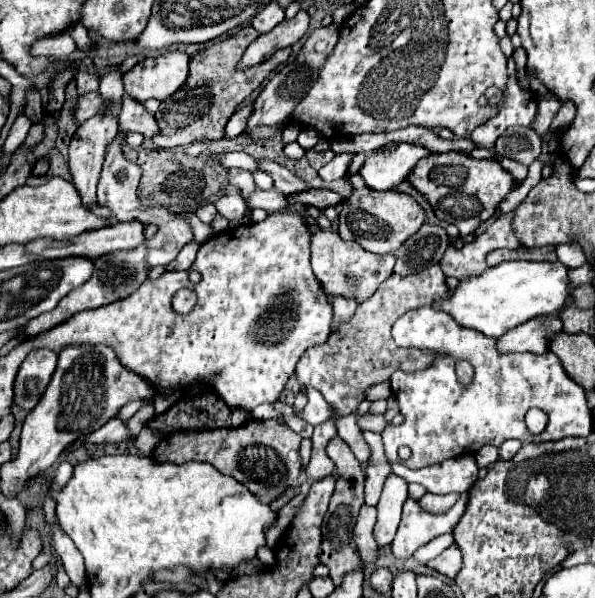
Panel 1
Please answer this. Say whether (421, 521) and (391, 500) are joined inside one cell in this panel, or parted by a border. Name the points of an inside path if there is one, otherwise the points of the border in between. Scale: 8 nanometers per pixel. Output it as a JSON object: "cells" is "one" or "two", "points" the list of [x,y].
{"cells":"two","points":[[391,545],[391,543],[395,540],[395,535],[398,531],[401,522],[403,505],[406,503],[406,500],[409,497]]}

